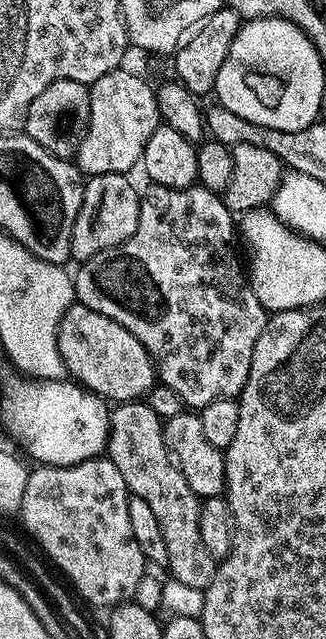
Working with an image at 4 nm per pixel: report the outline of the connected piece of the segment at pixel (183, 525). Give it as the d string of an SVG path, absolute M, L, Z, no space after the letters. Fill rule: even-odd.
M123 402L109 412L111 429L107 435L106 459L121 470L128 493L141 498L153 510L168 550L166 567L177 582L202 590L215 577L217 561L205 550L201 540L199 506L201 497L189 486L185 474L165 446L163 421L146 402Z

